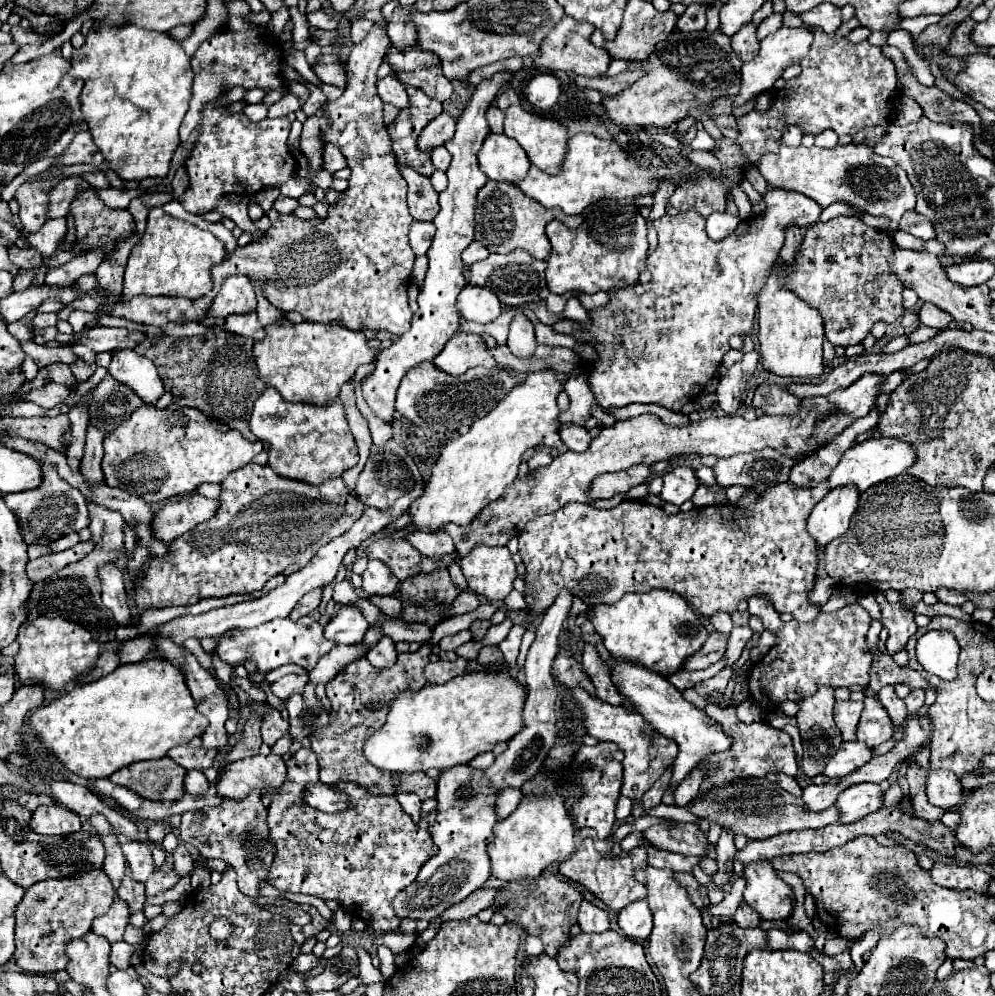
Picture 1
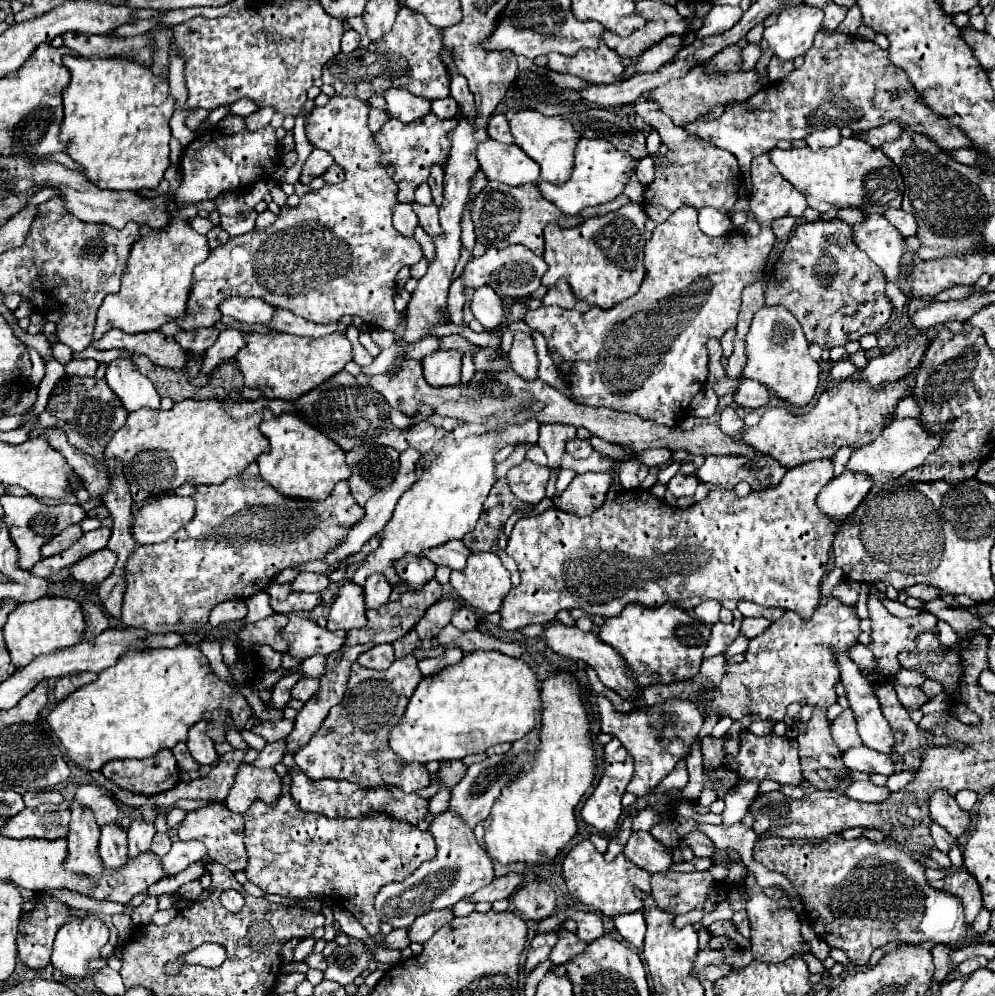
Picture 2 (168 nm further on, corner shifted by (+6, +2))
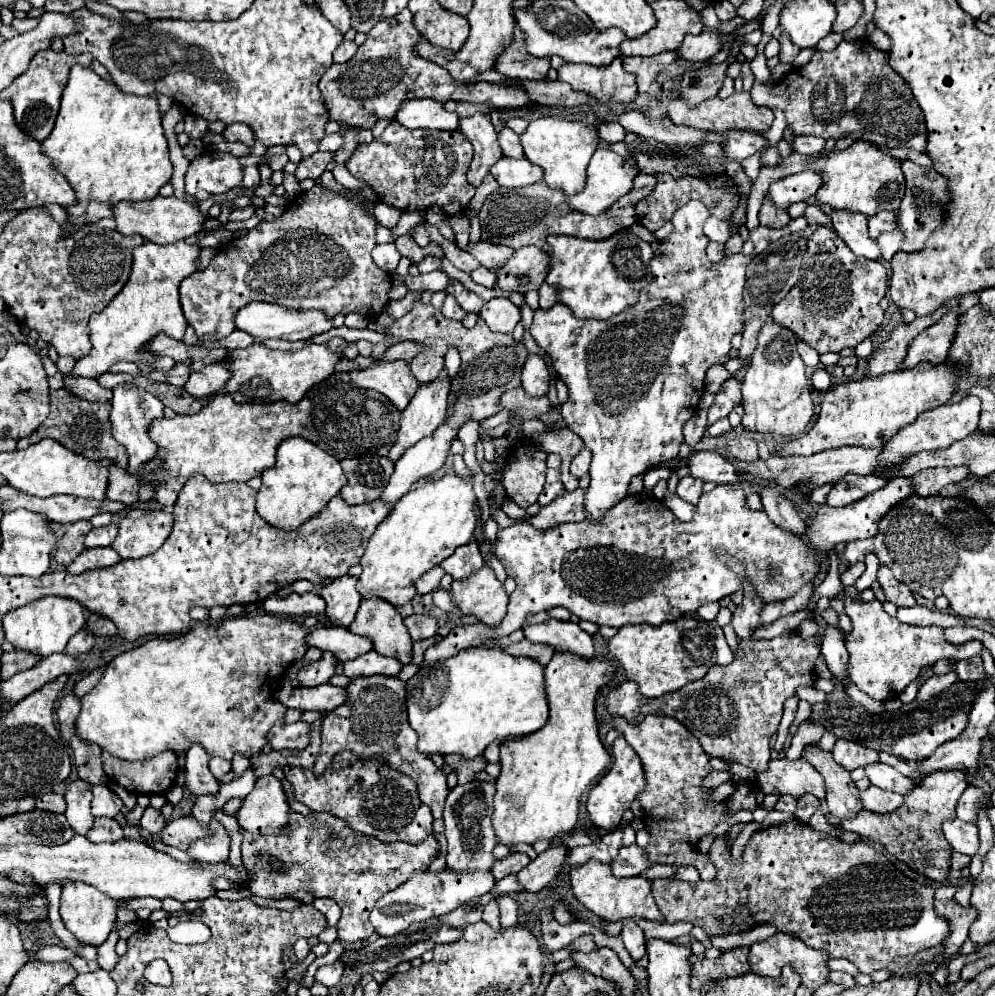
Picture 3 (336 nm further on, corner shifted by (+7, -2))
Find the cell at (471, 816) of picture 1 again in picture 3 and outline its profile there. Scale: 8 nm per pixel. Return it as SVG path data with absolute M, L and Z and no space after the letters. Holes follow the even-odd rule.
M442 869L438 873L422 871L414 877L410 877L408 881L404 881L394 891L388 891L386 895L382 895L370 913L370 923L382 937L388 937L388 935L404 931L414 921L426 921L430 917L446 915L446 913L458 909L460 905L470 903L472 899L478 899L480 895L488 893L492 887L494 887L494 877L490 871L486 871L486 873L482 873L482 871L454 873L450 869Z

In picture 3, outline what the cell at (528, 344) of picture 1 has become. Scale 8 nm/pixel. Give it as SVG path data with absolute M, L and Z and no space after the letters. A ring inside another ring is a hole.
M528 355L522 367L522 387L532 397L548 393L548 369L540 355Z

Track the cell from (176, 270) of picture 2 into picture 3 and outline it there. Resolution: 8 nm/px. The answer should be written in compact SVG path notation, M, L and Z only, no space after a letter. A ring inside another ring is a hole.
M146 241L142 247L136 247L132 253L130 281L122 287L122 293L118 293L118 297L114 297L114 301L110 301L110 305L102 309L102 313L94 313L94 317L90 317L92 349L86 357L76 361L72 375L98 377L118 361L148 363L154 359L154 355L142 353L142 347L154 335L166 333L180 339L186 331L186 319L180 309L178 287L184 277L192 275L198 269L198 263L200 247L188 245L186 241L172 245L156 245Z

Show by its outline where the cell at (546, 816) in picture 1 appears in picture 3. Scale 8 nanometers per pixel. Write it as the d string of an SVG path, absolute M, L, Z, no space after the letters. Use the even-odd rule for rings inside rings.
M554 653L550 663L544 669L546 677L546 697L550 705L548 723L526 737L514 737L502 743L500 747L500 765L502 771L496 779L496 797L494 797L494 813L492 813L492 827L496 831L496 841L514 847L518 843L536 843L540 839L556 841L566 833L574 831L578 821L578 803L582 793L606 771L610 763L610 755L606 747L598 739L594 703L596 691L610 683L614 667L608 661L598 659L578 659L570 653Z

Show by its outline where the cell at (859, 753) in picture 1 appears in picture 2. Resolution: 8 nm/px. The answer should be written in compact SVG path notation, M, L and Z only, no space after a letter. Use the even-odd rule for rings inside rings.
M865 745L849 749L847 753L843 753L843 763L853 769L853 771L863 771L863 773L881 773L881 775L893 775L895 763L889 755L883 753L875 753L873 749L867 749Z

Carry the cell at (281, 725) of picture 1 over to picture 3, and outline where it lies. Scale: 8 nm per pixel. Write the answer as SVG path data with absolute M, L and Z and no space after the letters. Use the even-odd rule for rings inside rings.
M292 723L292 725L274 725L268 733L268 743L272 749L304 749L310 743L308 723Z

